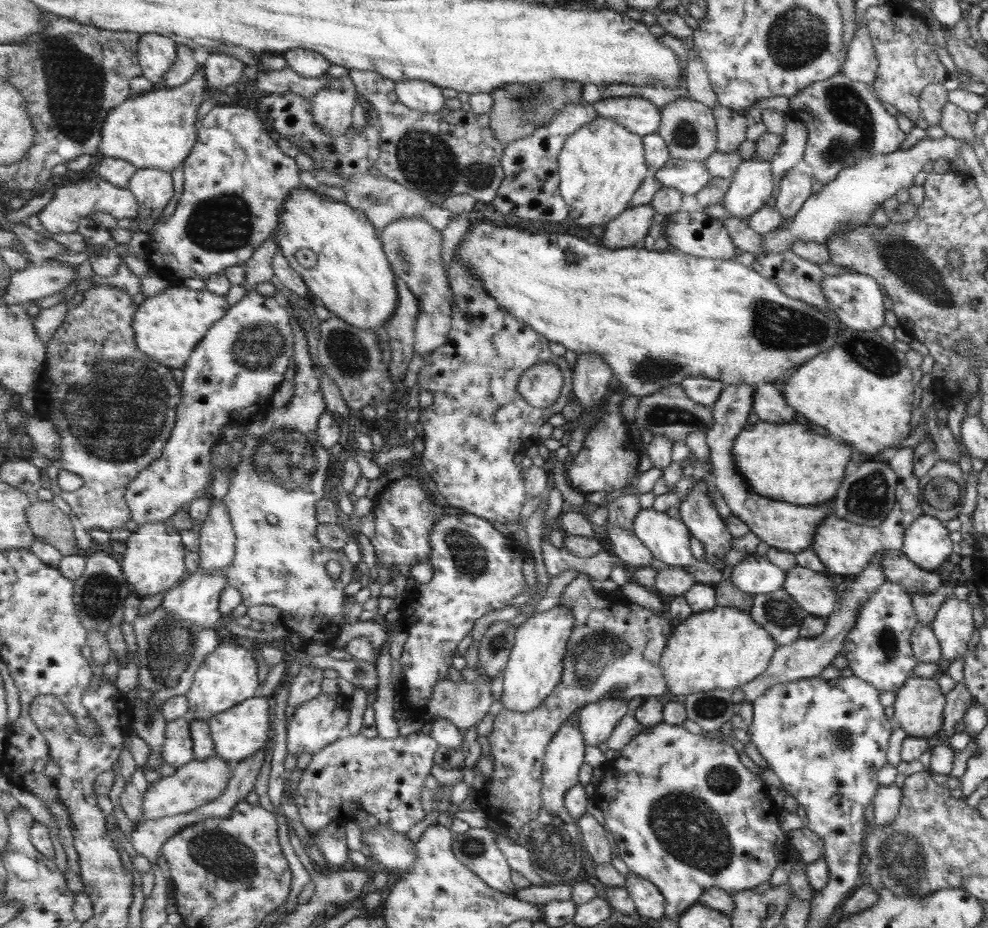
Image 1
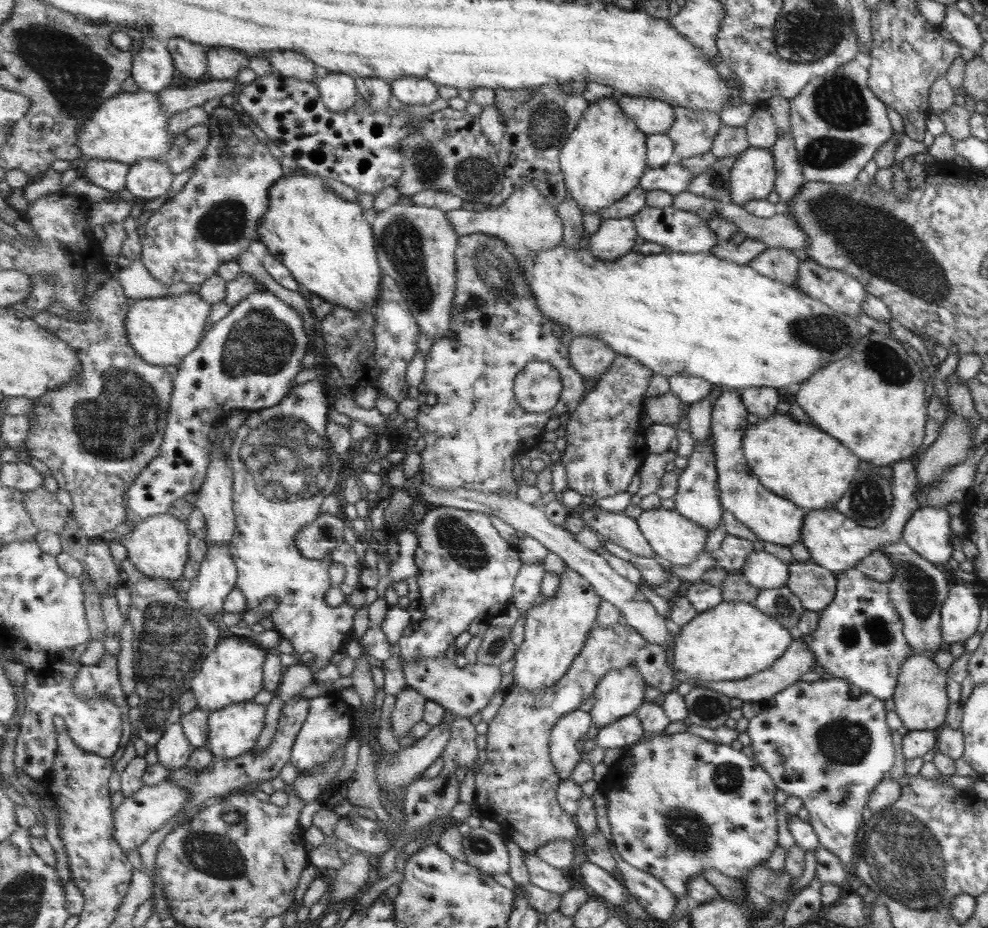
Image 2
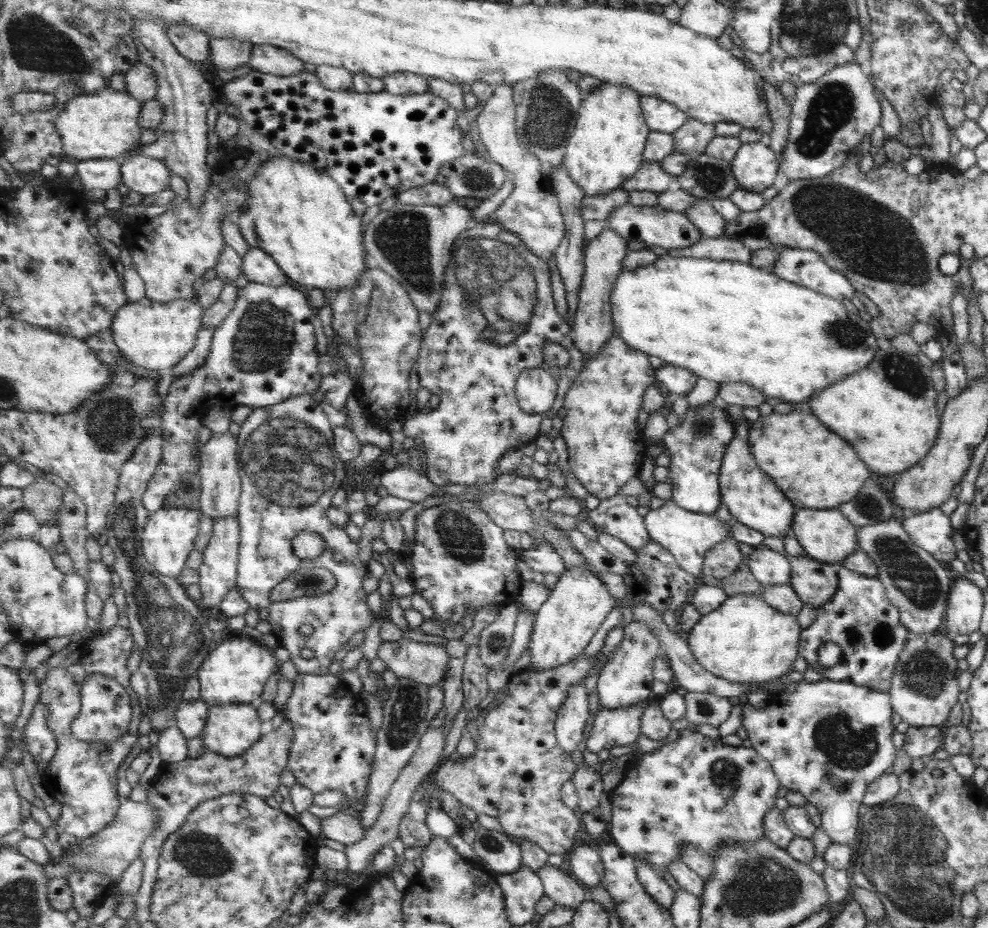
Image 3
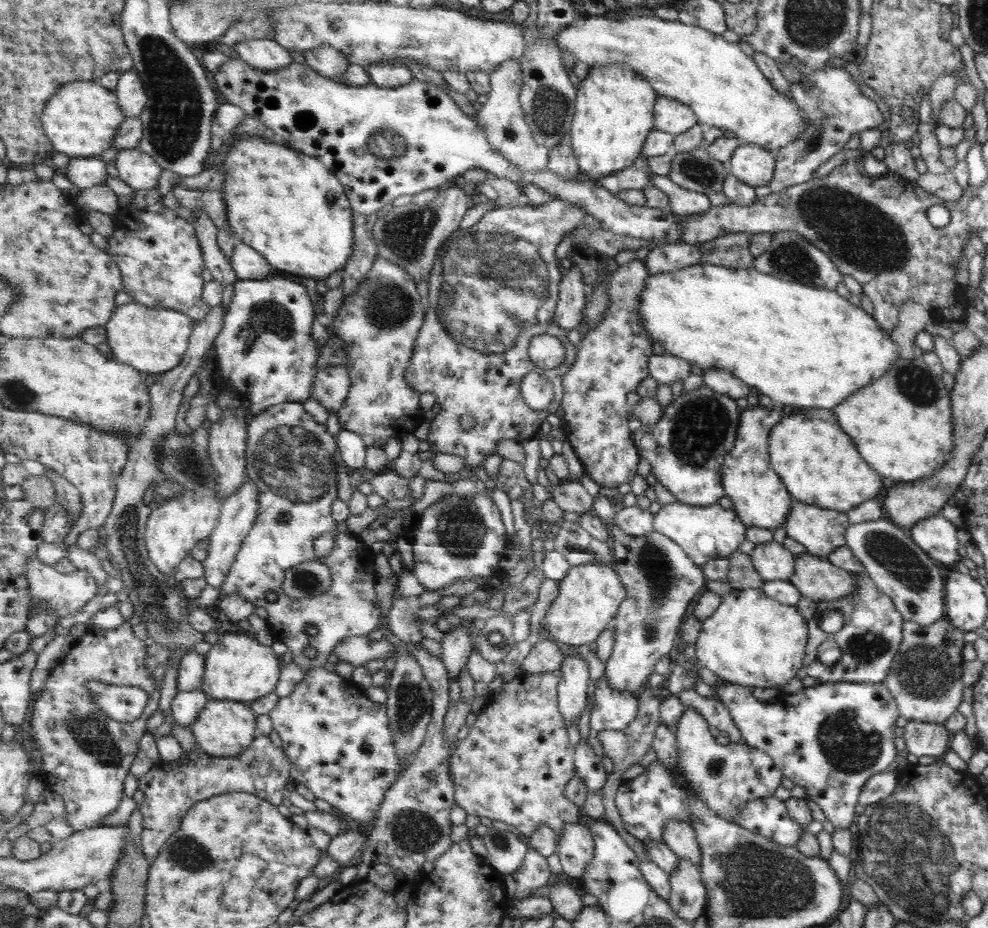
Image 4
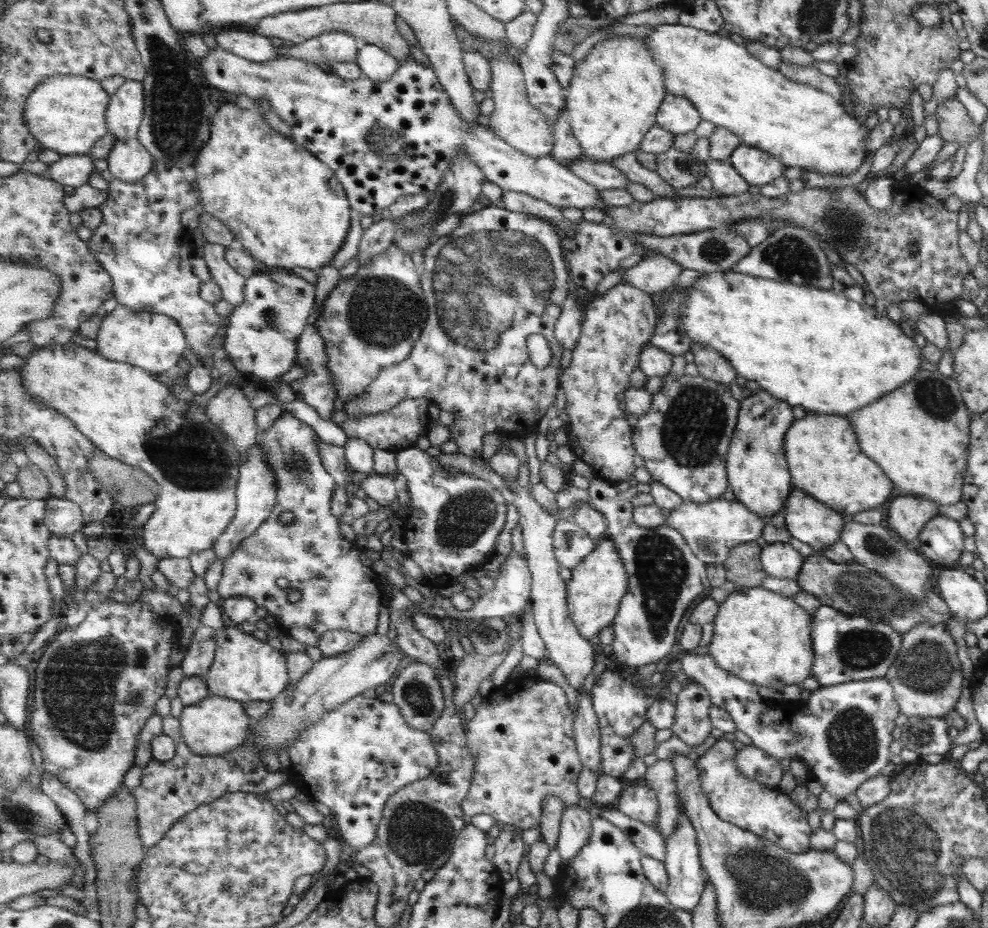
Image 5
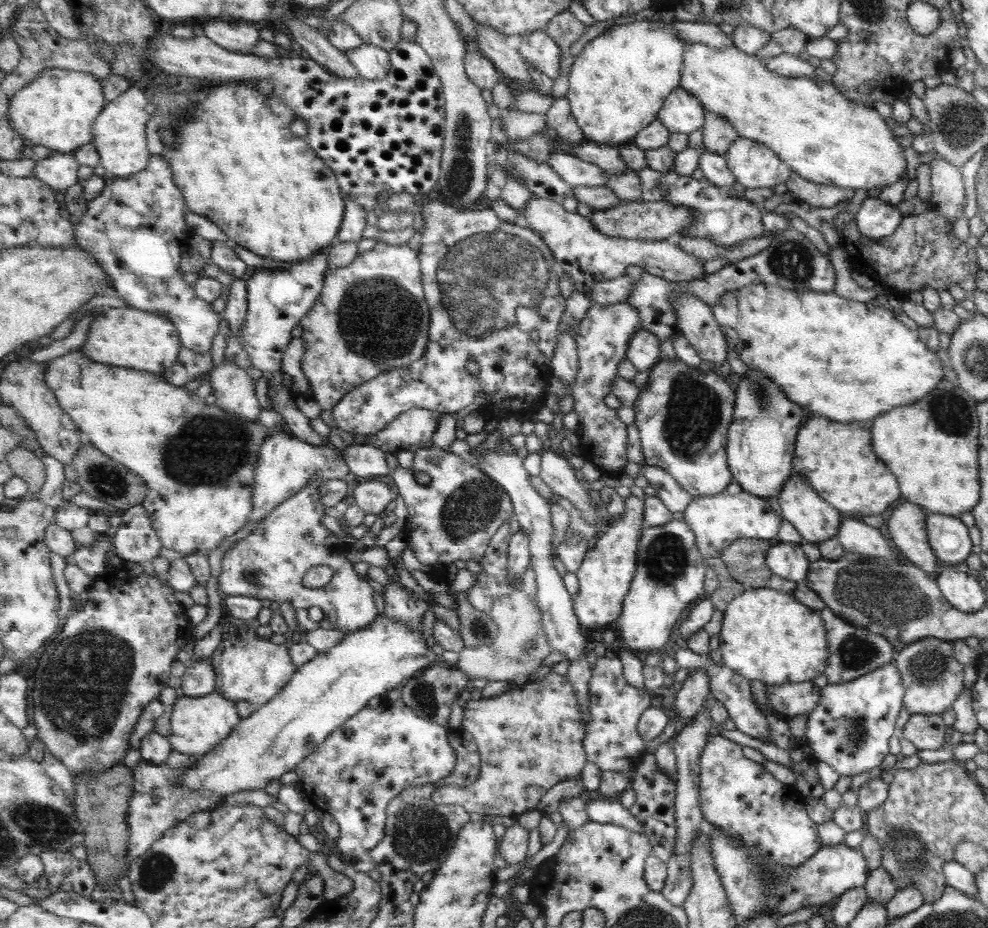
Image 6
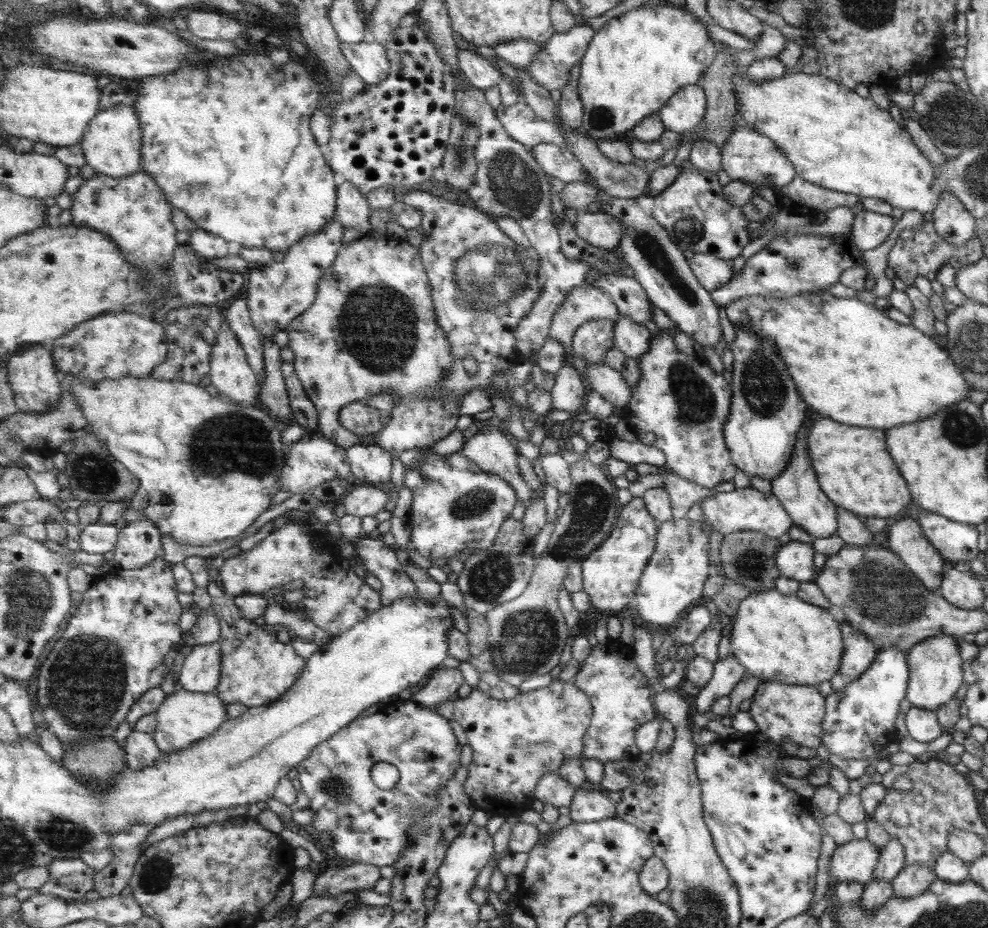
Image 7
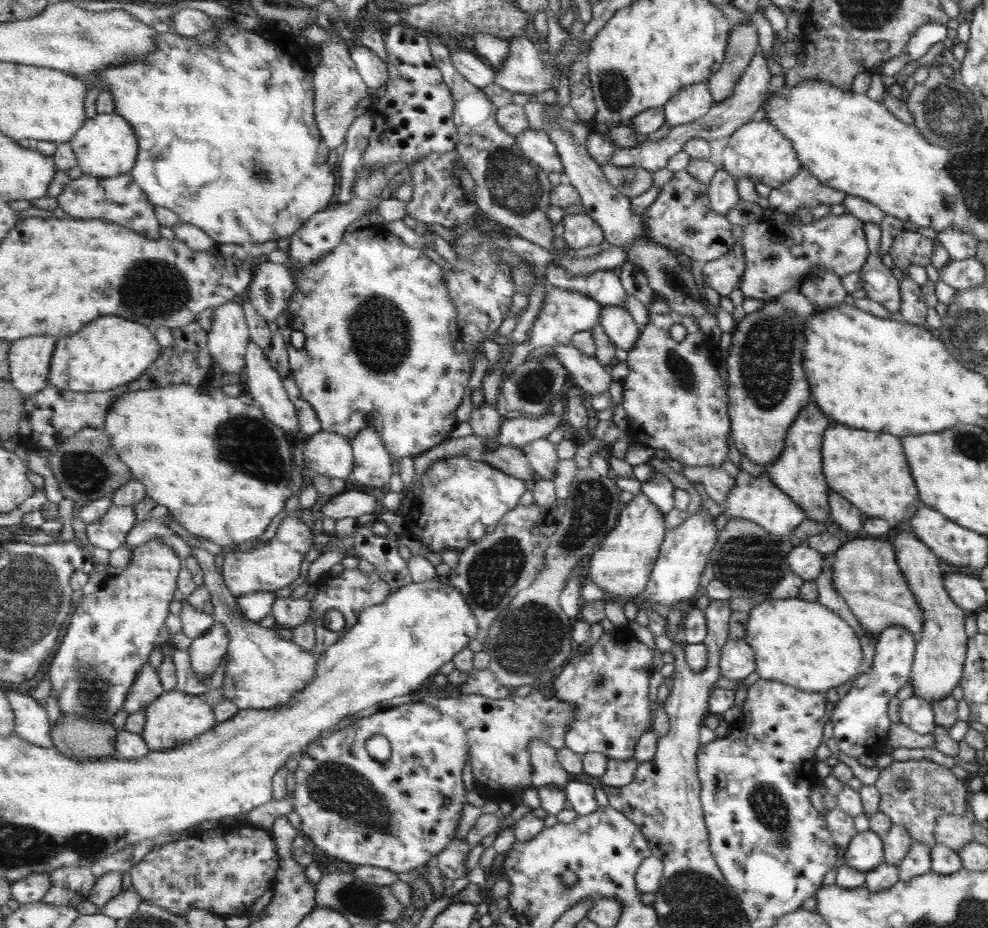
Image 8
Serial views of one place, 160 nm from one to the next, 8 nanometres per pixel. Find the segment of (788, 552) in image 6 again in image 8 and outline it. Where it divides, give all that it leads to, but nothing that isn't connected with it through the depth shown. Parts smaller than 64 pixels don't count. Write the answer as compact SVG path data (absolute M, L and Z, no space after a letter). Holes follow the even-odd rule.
M800 542L798 546L792 547L787 553L787 562L790 572L801 578L803 581L815 581L815 578L821 573L821 563L823 556Z

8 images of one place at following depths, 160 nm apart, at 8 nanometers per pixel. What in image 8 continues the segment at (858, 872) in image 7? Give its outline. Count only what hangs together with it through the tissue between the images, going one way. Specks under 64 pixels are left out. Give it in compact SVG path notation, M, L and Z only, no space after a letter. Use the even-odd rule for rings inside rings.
M869 829L856 832L842 857L847 866L866 873L882 862L882 839Z

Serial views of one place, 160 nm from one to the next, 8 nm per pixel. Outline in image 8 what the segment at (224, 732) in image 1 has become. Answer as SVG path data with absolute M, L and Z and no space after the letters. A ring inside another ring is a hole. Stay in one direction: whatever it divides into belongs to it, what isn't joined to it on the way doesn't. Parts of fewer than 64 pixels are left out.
M165 691L146 711L145 730L142 735L151 751L172 749L184 745L218 723L216 713L205 703L202 695L191 695L180 691Z

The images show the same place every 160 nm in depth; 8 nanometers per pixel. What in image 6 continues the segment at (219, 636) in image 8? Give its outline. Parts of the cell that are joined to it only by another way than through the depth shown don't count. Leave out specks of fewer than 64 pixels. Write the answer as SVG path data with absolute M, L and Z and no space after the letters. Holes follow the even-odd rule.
M194 660L181 678L181 687L185 694L202 697L216 691L217 673L212 664Z

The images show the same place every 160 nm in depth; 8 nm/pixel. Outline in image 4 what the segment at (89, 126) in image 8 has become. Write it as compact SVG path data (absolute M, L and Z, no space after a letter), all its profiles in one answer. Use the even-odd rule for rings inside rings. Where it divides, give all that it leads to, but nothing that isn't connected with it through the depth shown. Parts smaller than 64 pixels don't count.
M135 70L120 76L115 92L119 97L121 111L125 112L125 116L139 118L142 116L149 101L148 90ZM120 149L113 165L118 171L118 178L135 190L157 189L159 178L164 169L156 160L139 149Z

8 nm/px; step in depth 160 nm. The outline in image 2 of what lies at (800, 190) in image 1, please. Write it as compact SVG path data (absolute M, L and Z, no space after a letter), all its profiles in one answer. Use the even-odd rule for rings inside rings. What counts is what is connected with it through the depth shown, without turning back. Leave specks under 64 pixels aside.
M776 135L776 141L770 146L769 151L774 160L774 188L777 193L778 203L785 204L796 193L798 188L805 184L801 175L801 168L797 163L796 151L787 136Z

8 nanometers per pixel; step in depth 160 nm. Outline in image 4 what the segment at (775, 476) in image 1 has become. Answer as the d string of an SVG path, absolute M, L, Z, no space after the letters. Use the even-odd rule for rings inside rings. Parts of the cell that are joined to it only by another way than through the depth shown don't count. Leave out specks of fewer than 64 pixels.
M802 409L797 414L783 416L781 422L777 422L767 438L768 463L785 484L789 496L793 500L799 500L805 504L815 504L819 502L821 509L833 510L845 513L857 506L859 502L875 498L881 486L881 478L859 458L853 442L841 432L837 426L837 420L833 418L831 409Z

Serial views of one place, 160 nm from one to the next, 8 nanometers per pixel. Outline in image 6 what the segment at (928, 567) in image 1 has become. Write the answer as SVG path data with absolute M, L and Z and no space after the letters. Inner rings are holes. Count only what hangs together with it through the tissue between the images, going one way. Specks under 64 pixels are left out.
M927 513L924 528L927 544L940 564L955 566L971 553L967 528L957 517Z

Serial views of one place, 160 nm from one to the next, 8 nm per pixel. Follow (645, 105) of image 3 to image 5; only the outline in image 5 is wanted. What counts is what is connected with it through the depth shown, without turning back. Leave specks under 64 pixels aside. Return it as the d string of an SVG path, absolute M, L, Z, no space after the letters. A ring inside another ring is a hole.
M668 94L656 116L656 124L675 134L693 132L700 120L700 112L687 98Z

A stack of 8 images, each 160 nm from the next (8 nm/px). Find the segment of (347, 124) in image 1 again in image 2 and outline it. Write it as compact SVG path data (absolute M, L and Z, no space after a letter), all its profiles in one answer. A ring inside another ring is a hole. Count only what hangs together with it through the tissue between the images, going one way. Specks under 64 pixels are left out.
M331 71L317 80L317 84L320 86L321 100L332 112L345 113L355 106L359 92L353 76Z

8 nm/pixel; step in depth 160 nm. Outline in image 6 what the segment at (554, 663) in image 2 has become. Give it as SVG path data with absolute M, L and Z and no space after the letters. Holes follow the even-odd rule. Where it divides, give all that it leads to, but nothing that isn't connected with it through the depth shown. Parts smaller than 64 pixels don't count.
M631 495L626 499L627 511L621 520L608 523L587 555L579 569L579 595L574 600L574 609L582 626L591 630L598 630L603 626L610 626L621 616L625 599L628 597L633 580L636 578L637 551L640 550L639 541L645 528L644 499Z

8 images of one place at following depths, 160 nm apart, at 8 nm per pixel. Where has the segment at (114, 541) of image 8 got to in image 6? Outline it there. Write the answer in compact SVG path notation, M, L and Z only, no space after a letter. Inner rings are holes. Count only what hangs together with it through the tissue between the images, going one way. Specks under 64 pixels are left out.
M99 534L98 541L93 545L84 548L81 547L77 551L73 552L71 562L82 568L83 572L87 574L89 578L95 580L101 577L105 572L105 562L107 561L107 552L112 548L109 538L105 534Z

